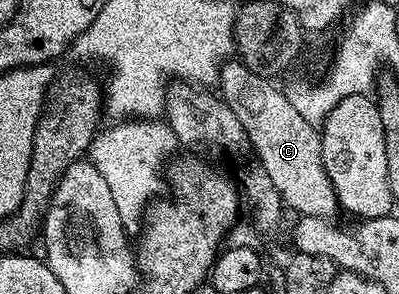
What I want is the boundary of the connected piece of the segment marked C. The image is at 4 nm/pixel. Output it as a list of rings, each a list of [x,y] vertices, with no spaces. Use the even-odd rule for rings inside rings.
[[[228,60],[223,63],[221,67],[222,82],[221,97],[229,108],[233,108],[237,120],[241,120],[241,128],[245,128],[247,133],[247,142],[255,149],[258,156],[256,158],[258,165],[268,173],[273,186],[277,188],[277,192],[283,200],[284,207],[290,211],[295,210],[296,215],[299,216],[335,218],[338,215],[337,212],[341,210],[341,205],[323,163],[322,133],[316,126],[309,124],[309,120],[304,120],[297,113],[297,108],[293,108],[293,104],[289,104],[286,93],[280,87],[278,90],[272,79],[253,72],[241,60]]]

